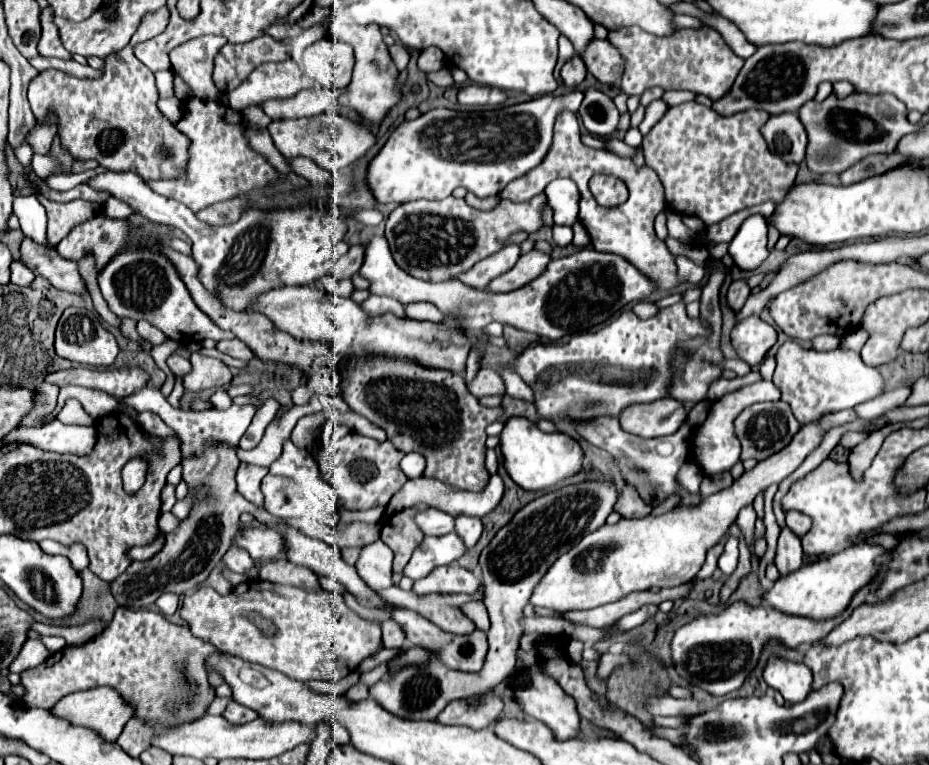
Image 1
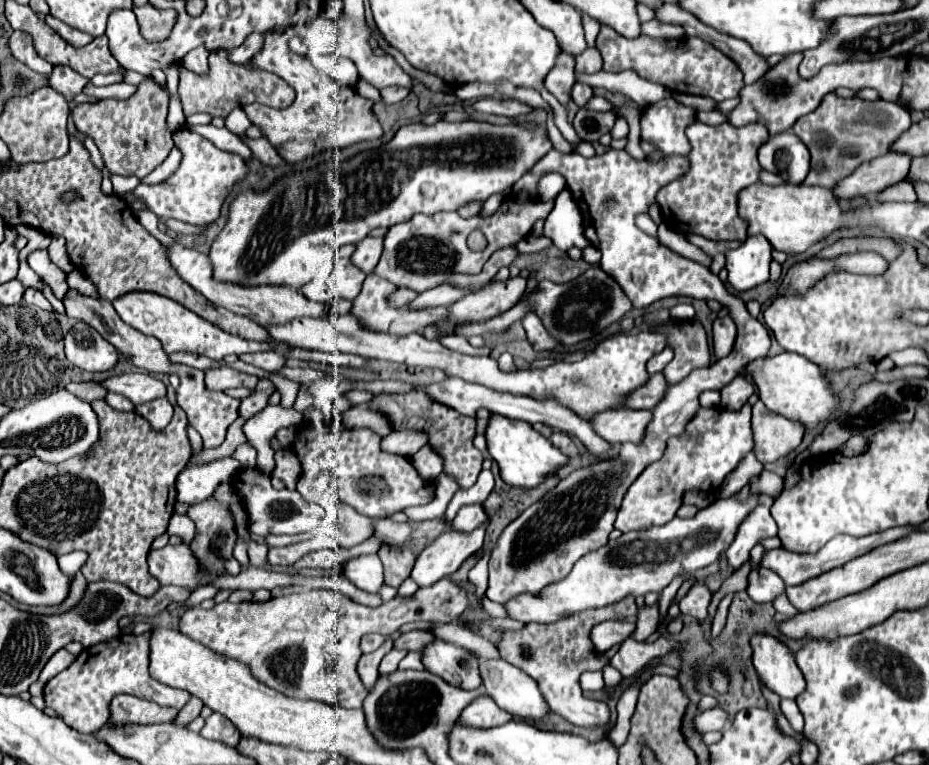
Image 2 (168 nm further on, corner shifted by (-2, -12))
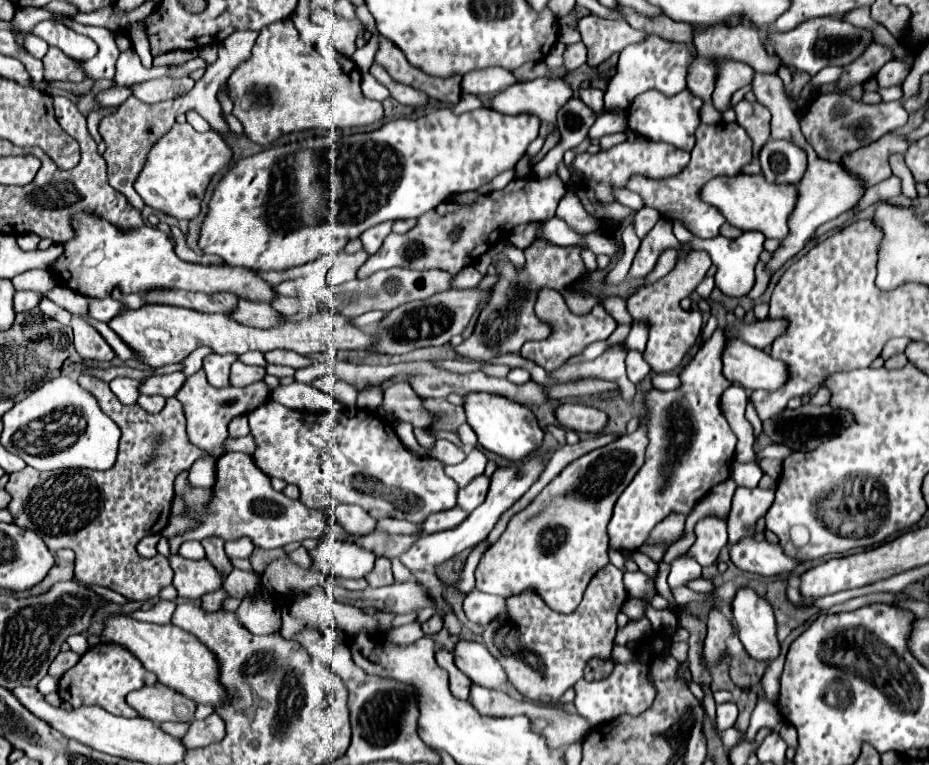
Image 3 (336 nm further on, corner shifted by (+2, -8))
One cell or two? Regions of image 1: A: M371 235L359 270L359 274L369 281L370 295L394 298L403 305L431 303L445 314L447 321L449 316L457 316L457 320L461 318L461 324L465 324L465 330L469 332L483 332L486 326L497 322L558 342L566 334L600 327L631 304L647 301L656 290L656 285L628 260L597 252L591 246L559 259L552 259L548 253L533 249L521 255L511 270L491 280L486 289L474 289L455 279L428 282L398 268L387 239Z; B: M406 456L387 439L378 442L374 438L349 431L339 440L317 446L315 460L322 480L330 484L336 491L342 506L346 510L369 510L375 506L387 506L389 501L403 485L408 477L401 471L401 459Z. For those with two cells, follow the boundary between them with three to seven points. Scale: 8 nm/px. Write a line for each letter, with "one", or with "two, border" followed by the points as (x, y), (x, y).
A: two, border (552, 259), (538, 275), (520, 287), (501, 292), (486, 289)
B: one

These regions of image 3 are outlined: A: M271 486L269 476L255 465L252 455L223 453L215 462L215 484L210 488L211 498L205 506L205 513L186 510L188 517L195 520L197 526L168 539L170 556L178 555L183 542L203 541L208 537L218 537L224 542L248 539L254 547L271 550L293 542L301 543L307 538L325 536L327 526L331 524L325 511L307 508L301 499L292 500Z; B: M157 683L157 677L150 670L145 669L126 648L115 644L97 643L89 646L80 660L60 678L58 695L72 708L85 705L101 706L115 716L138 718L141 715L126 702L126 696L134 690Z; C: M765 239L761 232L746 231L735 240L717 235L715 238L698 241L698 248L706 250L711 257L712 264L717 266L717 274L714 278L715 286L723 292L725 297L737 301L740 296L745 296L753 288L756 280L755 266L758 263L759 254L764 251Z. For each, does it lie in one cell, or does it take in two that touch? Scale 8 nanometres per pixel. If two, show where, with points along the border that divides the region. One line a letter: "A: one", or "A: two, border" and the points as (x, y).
A: one
B: one
C: one

